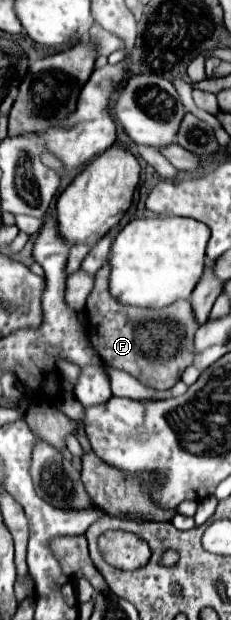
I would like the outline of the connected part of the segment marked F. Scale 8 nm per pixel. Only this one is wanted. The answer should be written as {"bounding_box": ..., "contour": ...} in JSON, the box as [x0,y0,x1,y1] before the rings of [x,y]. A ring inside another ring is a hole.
{"bounding_box":[87,265,199,389],"contour":[[[109,265],[95,275],[95,287],[87,297],[87,331],[99,355],[115,369],[127,371],[143,385],[153,389],[171,389],[181,373],[193,363],[193,337],[199,327],[191,303],[179,299],[165,309],[145,309],[123,305],[109,293]],[[165,351],[165,359],[163,359]]]}

